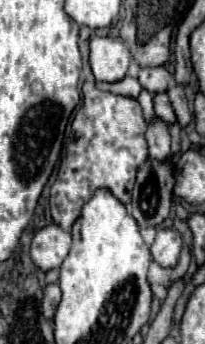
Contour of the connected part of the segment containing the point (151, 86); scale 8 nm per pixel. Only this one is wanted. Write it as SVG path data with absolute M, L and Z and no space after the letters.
M142 67L140 69L140 85L150 93L162 93L168 89L172 75L164 67Z

